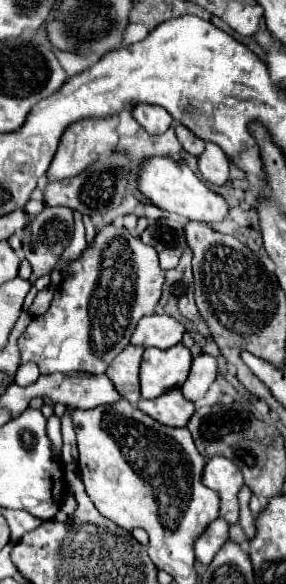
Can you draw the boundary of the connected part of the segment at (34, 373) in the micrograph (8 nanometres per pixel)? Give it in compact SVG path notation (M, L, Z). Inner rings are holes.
M28 362L28 364L22 364L16 372L16 384L18 386L28 386L34 383L40 376L40 370L38 366L34 366L34 362Z

